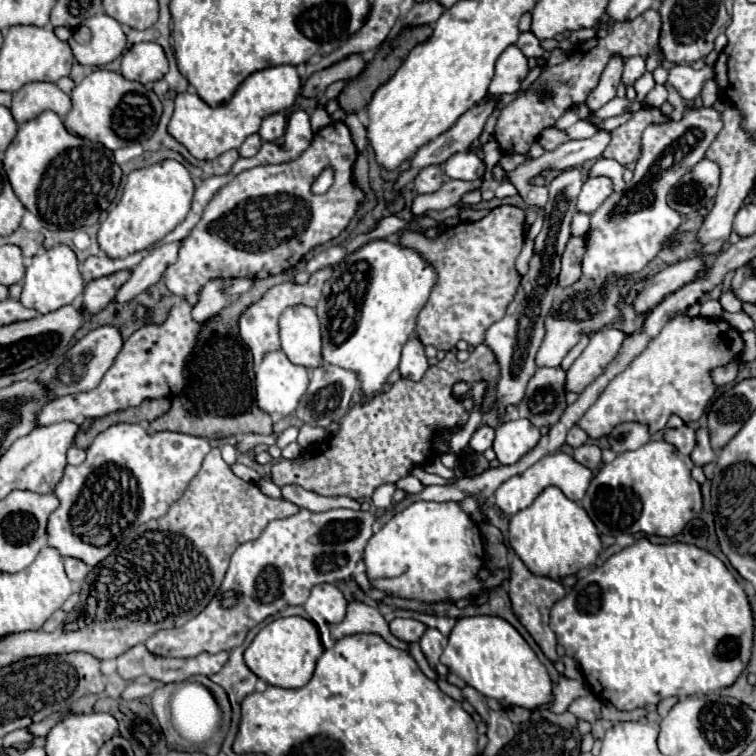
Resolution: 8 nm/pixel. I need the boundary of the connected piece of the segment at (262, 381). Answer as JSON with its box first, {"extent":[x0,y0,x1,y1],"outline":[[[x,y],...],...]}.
{"extent":[256,350,308,414],"outline":[[[282,350],[268,352],[256,370],[256,402],[268,414],[294,414],[306,388],[308,370],[294,366]]]}

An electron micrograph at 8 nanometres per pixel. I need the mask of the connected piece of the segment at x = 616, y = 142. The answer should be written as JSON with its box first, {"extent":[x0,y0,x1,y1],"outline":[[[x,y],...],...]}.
{"extent":[604,108,660,166],"outline":[[[642,108],[638,110],[626,124],[612,130],[612,142],[604,150],[604,158],[612,158],[622,166],[634,162],[640,152],[640,138],[646,126],[660,120],[658,108]]]}

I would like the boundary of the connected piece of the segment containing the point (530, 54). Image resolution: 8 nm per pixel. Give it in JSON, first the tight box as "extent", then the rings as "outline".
{"extent":[516,32,546,58],"outline":[[[524,32],[524,34],[520,34],[516,46],[524,52],[526,58],[540,58],[540,56],[546,52],[546,50],[542,48],[540,40],[538,40],[532,32]]]}

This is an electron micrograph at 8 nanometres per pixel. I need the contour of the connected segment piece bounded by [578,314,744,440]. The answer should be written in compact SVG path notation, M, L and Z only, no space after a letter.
M678 314L662 328L648 348L604 388L600 398L578 420L578 426L592 440L598 440L624 422L646 424L650 434L664 430L672 414L680 416L686 424L696 422L716 392L712 370L738 360L742 350L744 340L740 332L726 320Z

